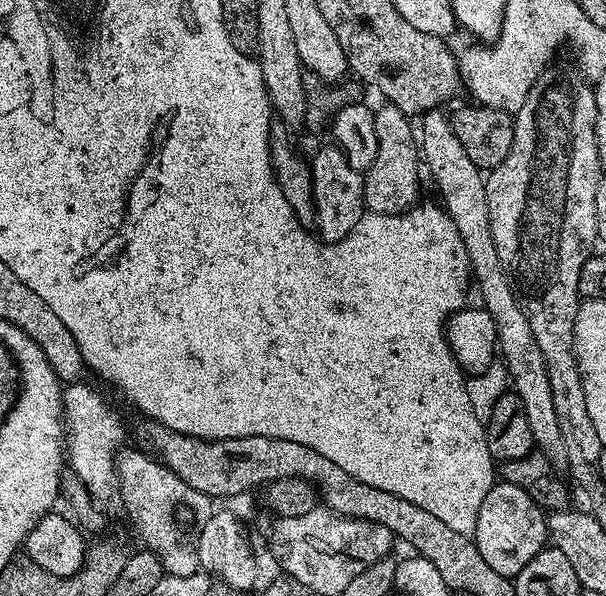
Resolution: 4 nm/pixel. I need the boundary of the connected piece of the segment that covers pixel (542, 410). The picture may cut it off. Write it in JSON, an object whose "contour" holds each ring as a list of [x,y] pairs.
{"contour":[[[432,110],[422,113],[421,121],[423,125],[418,125],[417,132],[421,137],[421,160],[431,171],[431,176],[435,179],[435,184],[439,187],[438,199],[442,207],[447,209],[448,216],[457,226],[457,234],[461,234],[461,242],[465,242],[465,254],[469,254],[471,263],[471,275],[474,283],[479,283],[479,292],[483,295],[481,300],[482,307],[486,308],[487,313],[495,319],[495,343],[498,355],[505,365],[513,391],[521,398],[525,406],[525,418],[529,418],[529,430],[533,430],[533,438],[538,451],[542,452],[548,460],[552,462],[566,461],[565,446],[563,438],[559,433],[559,423],[557,414],[553,410],[553,398],[551,397],[551,387],[549,386],[549,370],[545,370],[545,354],[541,354],[540,347],[537,346],[537,338],[533,336],[533,329],[529,326],[529,318],[525,318],[525,310],[520,306],[519,299],[511,288],[511,279],[505,274],[501,266],[501,258],[497,258],[497,246],[493,246],[493,226],[489,218],[489,198],[487,197],[487,181],[484,173],[472,160],[469,154],[465,154],[465,146],[457,139],[457,134],[453,134],[450,115],[443,110]]]}

